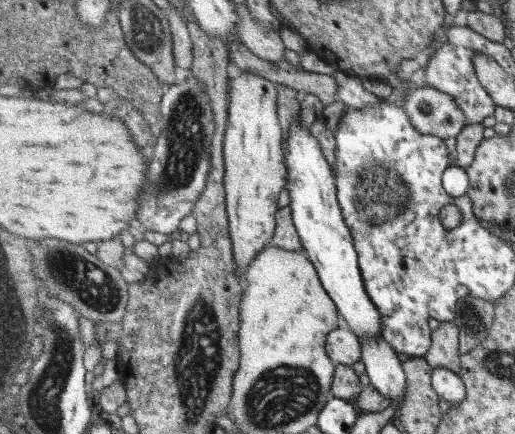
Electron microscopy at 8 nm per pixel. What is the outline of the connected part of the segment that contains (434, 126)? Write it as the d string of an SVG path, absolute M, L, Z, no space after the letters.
M437 88L409 89L403 108L419 132L433 134L442 140L458 137L467 126L456 99Z

